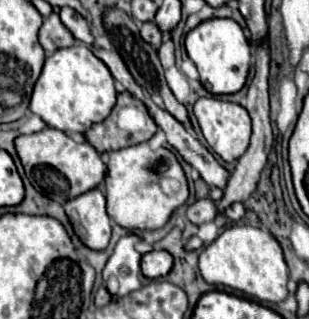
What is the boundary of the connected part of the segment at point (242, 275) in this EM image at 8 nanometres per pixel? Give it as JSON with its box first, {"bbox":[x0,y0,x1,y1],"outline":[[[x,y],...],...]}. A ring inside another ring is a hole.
{"bbox":[198,225,288,303],"outline":[[[232,225],[224,229],[214,243],[204,247],[198,267],[210,285],[226,285],[268,303],[280,303],[288,297],[288,265],[282,247],[276,237],[258,227]]]}

